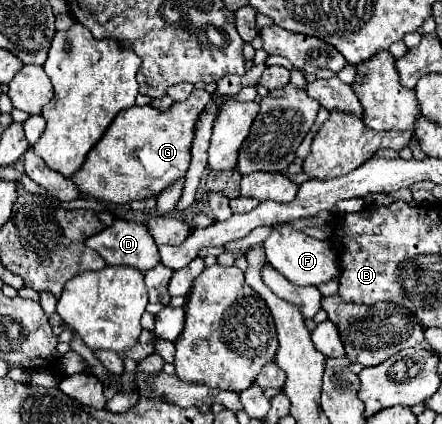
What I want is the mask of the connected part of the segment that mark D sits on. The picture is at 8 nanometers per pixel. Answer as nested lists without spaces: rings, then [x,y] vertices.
[[[116,219],[84,243],[98,251],[108,265],[130,265],[148,271],[158,263],[156,241],[142,223]]]

